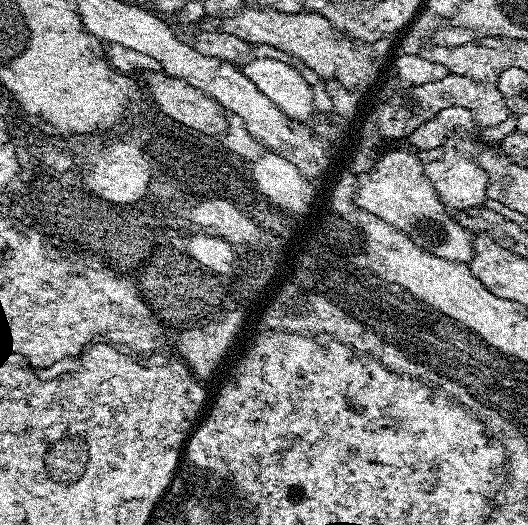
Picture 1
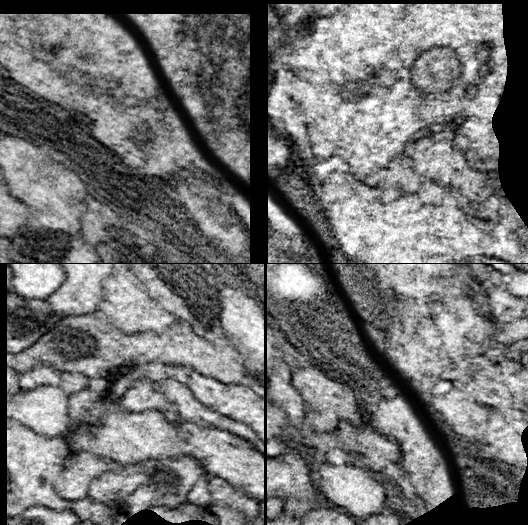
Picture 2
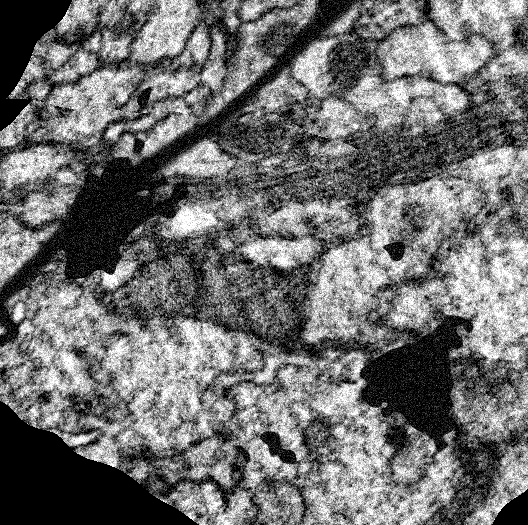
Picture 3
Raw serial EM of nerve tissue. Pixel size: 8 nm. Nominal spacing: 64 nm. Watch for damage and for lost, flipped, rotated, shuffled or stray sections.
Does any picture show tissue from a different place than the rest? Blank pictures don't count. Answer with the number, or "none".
none

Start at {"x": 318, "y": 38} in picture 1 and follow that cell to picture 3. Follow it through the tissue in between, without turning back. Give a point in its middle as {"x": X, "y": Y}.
{"x": 84, "y": 122}

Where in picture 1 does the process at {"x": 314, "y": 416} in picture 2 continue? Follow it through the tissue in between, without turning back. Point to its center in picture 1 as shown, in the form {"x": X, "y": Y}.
{"x": 178, "y": 100}

